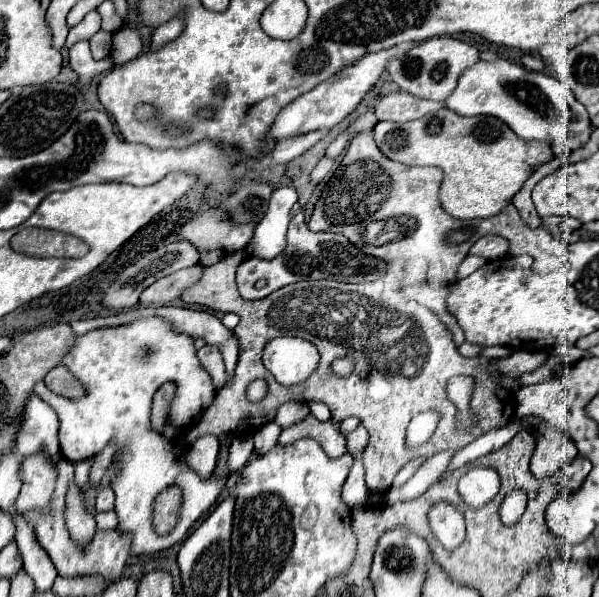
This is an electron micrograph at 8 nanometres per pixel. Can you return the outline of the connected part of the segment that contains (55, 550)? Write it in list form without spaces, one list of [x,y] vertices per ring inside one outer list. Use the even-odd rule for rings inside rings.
[[[62,457],[58,461],[58,483],[56,483],[56,491],[54,491],[54,497],[52,497],[52,509],[50,509],[50,513],[24,511],[24,517],[28,517],[28,521],[32,521],[40,545],[50,555],[50,559],[52,559],[54,567],[58,569],[58,575],[60,577],[98,575],[98,577],[102,577],[106,581],[118,581],[120,575],[122,575],[124,563],[128,559],[130,537],[124,535],[124,533],[118,533],[118,531],[98,531],[88,547],[76,545],[70,539],[68,529],[66,529],[66,523],[64,523],[64,499],[66,499],[68,485],[70,485],[72,479],[74,479],[74,463]]]

